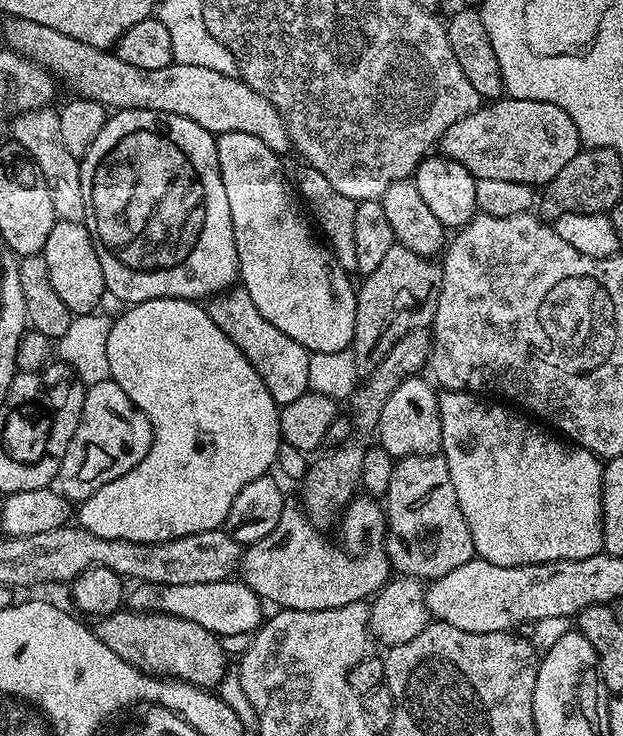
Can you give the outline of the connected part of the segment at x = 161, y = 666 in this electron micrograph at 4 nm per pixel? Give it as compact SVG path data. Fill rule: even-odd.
M121 610L111 612L108 616L101 616L95 621L94 631L97 638L118 658L122 658L130 666L149 676L157 678L169 678L173 676L176 680L185 680L188 684L193 684L196 688L215 689L223 679L225 673L229 671L229 657L225 655L220 645L221 637L215 632L206 630L206 626L198 626L198 622L169 616L168 613L159 610Z

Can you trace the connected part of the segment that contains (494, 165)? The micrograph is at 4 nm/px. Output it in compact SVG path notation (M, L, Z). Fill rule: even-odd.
M501 98L454 122L439 140L438 148L443 155L466 166L477 180L502 178L502 182L543 186L582 151L582 141L574 118L566 110L550 102Z

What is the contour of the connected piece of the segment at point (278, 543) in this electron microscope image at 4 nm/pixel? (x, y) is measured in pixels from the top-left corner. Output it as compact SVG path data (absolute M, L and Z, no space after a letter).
M360 494L353 499L350 513L356 520L356 553L351 556L340 548L335 548L327 540L325 533L317 528L308 515L304 513L301 501L292 498L285 499L284 509L278 518L278 526L266 534L258 542L247 545L240 557L238 569L239 579L261 601L268 600L277 609L293 608L294 610L326 610L327 608L341 608L347 604L359 604L376 595L385 584L389 583L390 565L388 555L384 549L384 533L386 531L386 512L380 508L375 499L367 494Z

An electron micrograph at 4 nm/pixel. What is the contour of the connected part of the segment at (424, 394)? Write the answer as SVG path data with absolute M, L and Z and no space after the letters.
M409 374L404 377L404 381L396 387L394 394L386 398L386 406L382 406L380 411L380 421L376 427L376 432L380 440L379 447L384 448L393 458L402 456L434 456L441 451L442 442L442 422L440 421L440 398L437 389L424 381L425 377L420 374Z

